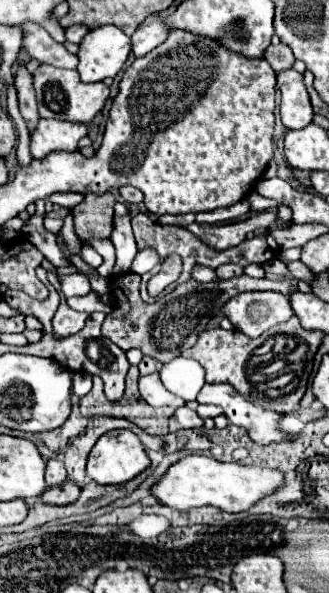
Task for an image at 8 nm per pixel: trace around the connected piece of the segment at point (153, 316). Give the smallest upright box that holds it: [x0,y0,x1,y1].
[102,271,294,375]

